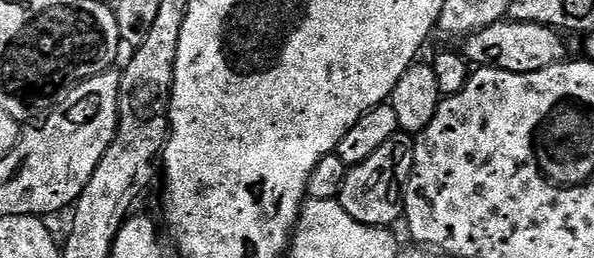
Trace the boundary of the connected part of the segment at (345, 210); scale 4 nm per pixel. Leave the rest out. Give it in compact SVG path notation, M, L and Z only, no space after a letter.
M400 140L383 144L372 156L367 156L363 164L346 169L341 190L335 199L336 205L341 207L341 213L360 226L392 227L392 222L402 217L401 188L406 170L407 146Z

